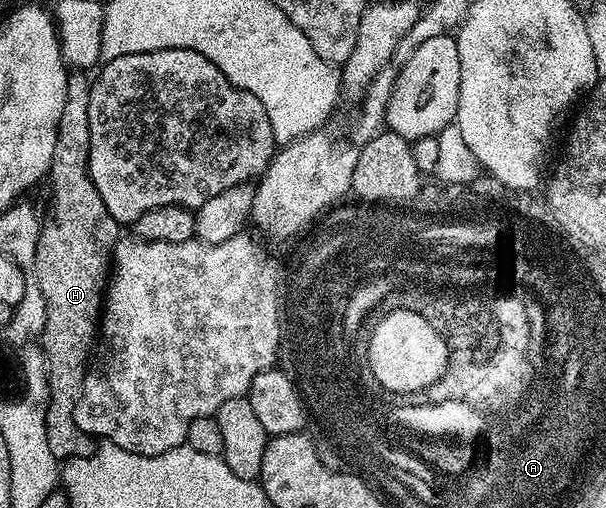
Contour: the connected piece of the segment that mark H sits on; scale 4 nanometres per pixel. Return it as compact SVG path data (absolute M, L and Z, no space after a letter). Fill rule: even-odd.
M74 73L67 78L64 93L64 109L60 109L60 121L56 129L56 150L52 153L52 165L48 176L50 183L50 223L43 226L34 258L33 274L38 274L38 291L45 308L46 321L42 326L40 348L45 355L48 398L44 404L48 449L59 461L69 461L79 455L89 455L92 439L78 430L74 420L74 406L82 391L88 360L96 347L96 336L100 330L100 316L104 306L104 292L108 286L108 276L112 270L114 246L120 238L120 224L109 213L100 193L90 179L88 97L91 80L85 74Z

